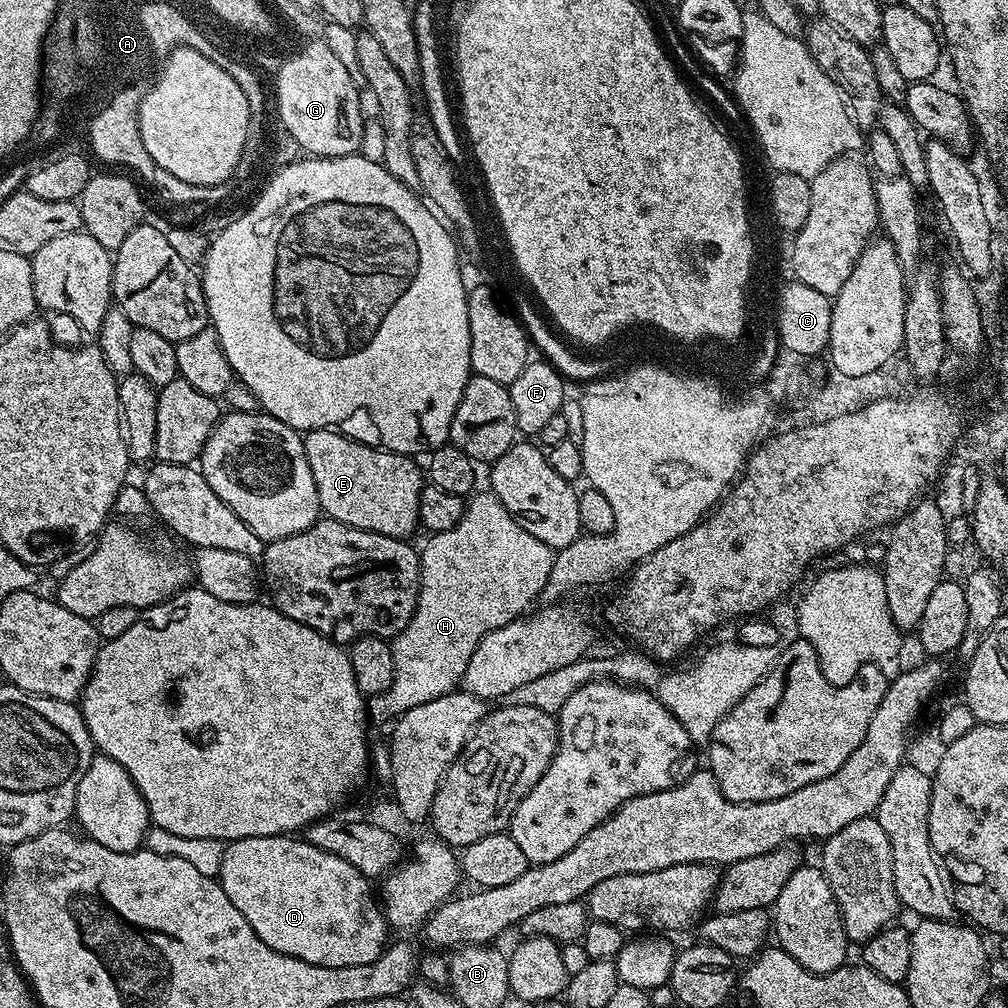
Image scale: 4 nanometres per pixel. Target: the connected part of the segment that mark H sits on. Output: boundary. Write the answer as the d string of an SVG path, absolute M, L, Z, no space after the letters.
M491 491L479 492L467 501L462 518L458 526L454 526L454 530L429 535L428 545L419 549L420 593L416 599L416 609L400 635L391 641L393 684L379 696L367 701L366 711L373 725L384 724L389 719L388 724L412 707L457 691L466 674L470 654L474 654L478 642L482 642L486 634L525 615L529 611L528 607L537 603L540 592L550 578L553 549L538 542L534 534L522 530L522 526L518 526L506 506L502 506L502 502L498 502Z

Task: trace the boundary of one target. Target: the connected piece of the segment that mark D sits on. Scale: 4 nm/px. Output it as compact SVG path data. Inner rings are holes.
M295 835L251 836L250 838L231 841L225 847L224 857L222 858L222 870L218 879L222 890L226 890L226 898L230 898L230 902L234 902L234 906L238 906L238 914L242 914L242 918L246 918L246 922L250 922L254 934L258 934L258 938L262 938L262 942L266 942L266 946L270 946L287 956L298 958L302 962L321 964L324 968L373 964L389 943L390 937L388 937L388 932L390 933L390 925L384 918L377 897L376 900L372 897L372 888L368 885L371 884L369 877L363 876L358 870L354 870L354 866L350 862L346 862L346 858L338 858L338 854L330 854L326 850L318 850L318 846L309 844L307 840L297 838Z

